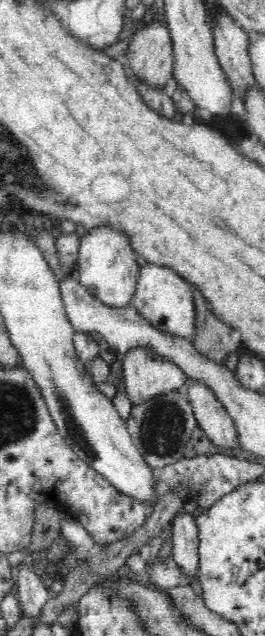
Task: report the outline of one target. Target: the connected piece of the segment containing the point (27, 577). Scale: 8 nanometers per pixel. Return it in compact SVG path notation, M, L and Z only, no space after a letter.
M21 562L18 567L17 598L23 611L23 616L34 616L37 618L41 612L42 606L48 601L48 588L44 582L40 581L40 577L36 575L36 571L32 571L30 567Z

